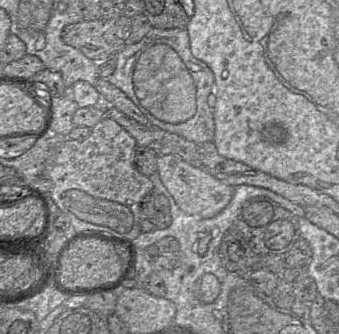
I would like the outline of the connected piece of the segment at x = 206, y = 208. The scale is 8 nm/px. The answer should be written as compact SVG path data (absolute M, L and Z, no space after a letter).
M159 155L157 157L157 172L177 205L186 214L211 218L220 213L232 199L234 187L189 164L177 155Z

